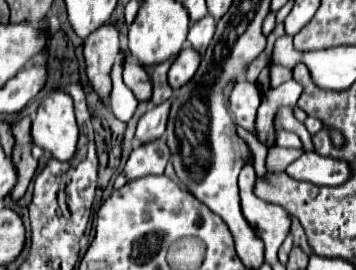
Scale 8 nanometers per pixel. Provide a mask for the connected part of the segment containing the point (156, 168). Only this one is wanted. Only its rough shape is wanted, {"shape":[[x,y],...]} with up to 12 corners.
{"shape":[[165,140],[137,146],[123,172],[129,180],[163,174],[171,154]]}

